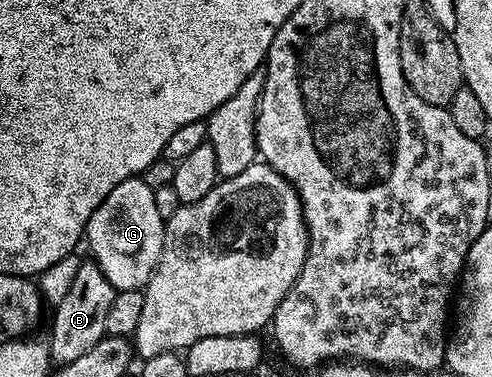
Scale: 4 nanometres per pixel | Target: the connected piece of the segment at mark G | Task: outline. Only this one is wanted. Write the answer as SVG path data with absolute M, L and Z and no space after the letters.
M135 178L120 182L120 186L116 186L116 190L112 190L112 194L104 198L104 202L100 202L100 206L94 211L86 227L84 240L87 245L90 243L89 255L104 272L104 278L108 278L108 282L112 282L114 289L120 292L133 288L145 289L147 280L158 265L166 233L164 217L160 214L160 210L156 210L154 188L146 185L144 181L145 179Z

